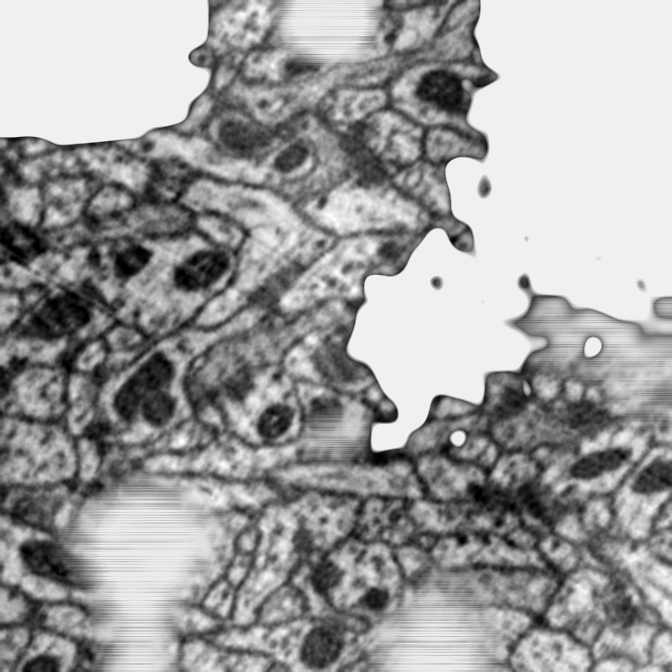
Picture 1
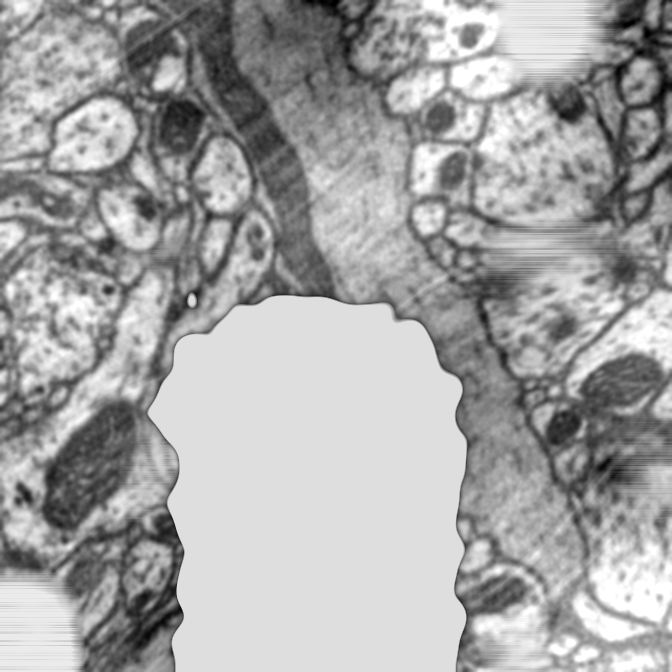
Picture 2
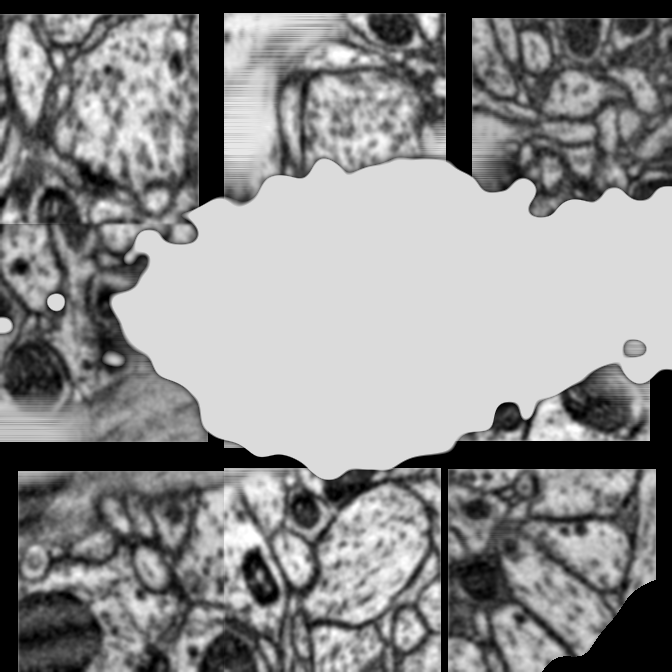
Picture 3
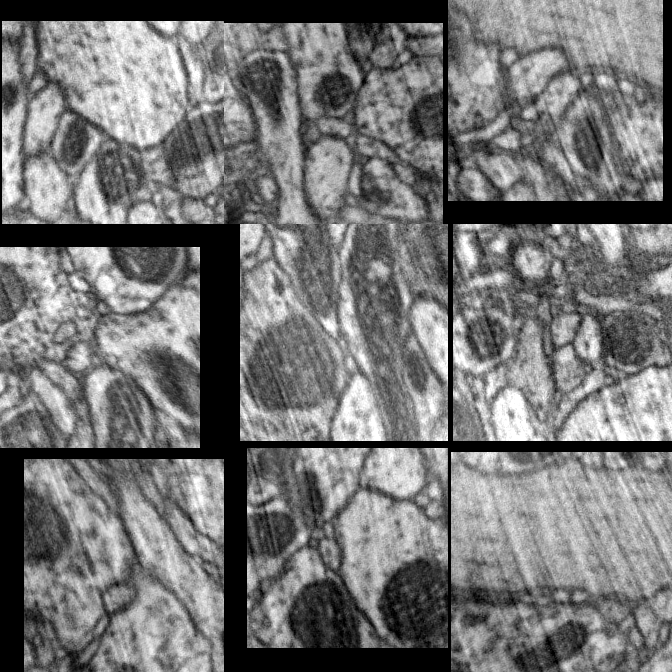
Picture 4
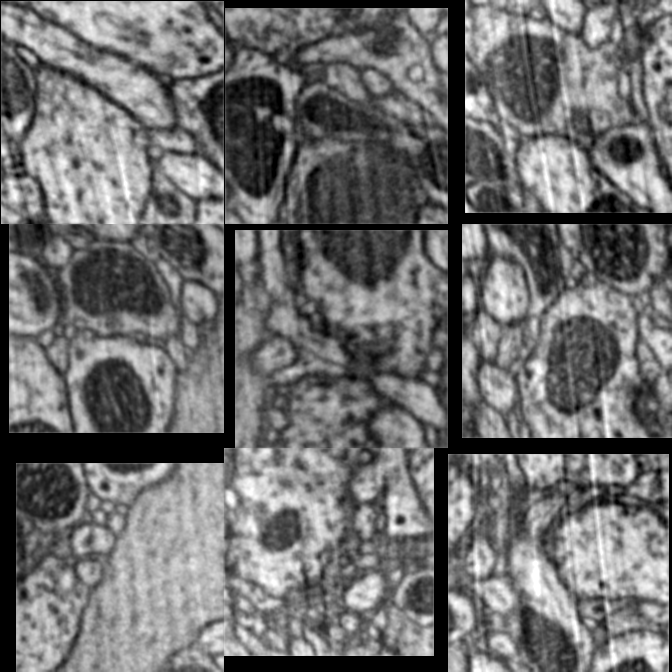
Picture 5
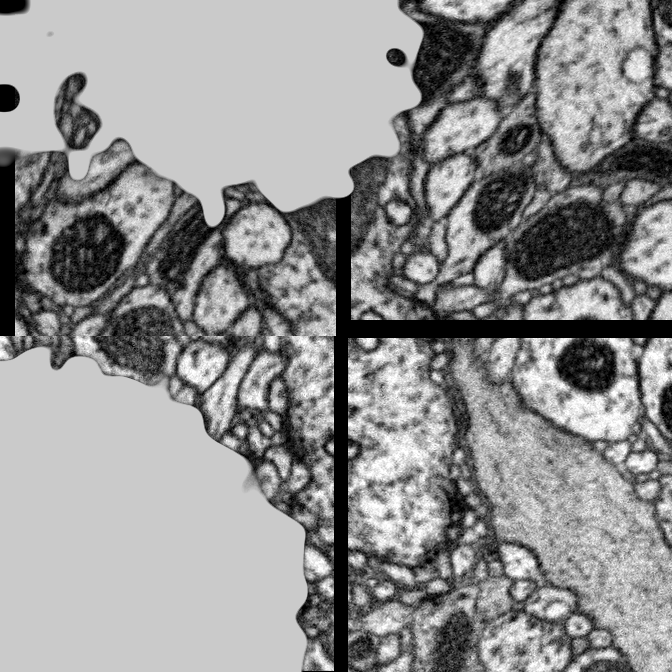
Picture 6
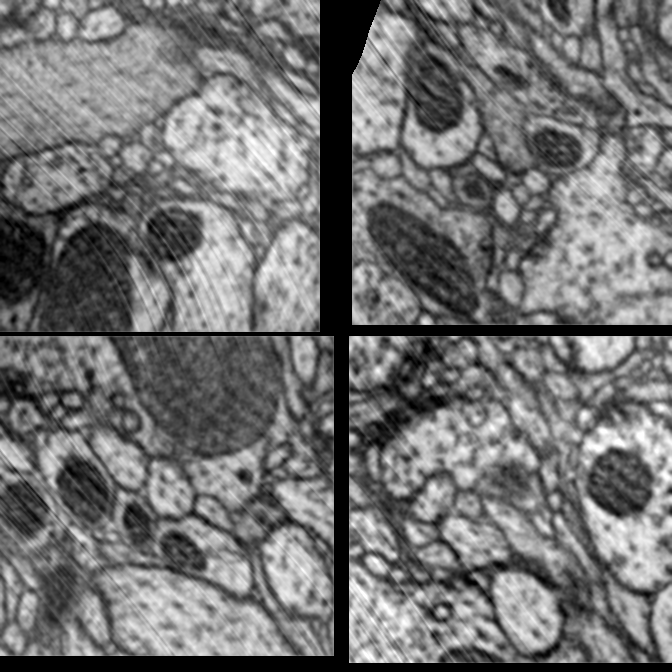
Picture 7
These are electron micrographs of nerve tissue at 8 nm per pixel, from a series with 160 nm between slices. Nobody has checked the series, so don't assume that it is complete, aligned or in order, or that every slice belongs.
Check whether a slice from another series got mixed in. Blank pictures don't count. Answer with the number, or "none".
1

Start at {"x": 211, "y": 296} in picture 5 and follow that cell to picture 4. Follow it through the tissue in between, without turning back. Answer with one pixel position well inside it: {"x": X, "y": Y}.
{"x": 145, "y": 217}

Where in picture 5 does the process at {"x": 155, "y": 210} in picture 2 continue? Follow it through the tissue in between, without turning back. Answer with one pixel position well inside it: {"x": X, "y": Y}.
{"x": 506, "y": 292}

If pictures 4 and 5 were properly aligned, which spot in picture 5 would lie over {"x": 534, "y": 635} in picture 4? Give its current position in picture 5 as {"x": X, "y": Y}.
{"x": 261, "y": 515}

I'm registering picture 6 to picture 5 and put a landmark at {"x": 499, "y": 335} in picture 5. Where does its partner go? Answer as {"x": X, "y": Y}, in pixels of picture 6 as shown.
{"x": 231, "y": 320}

